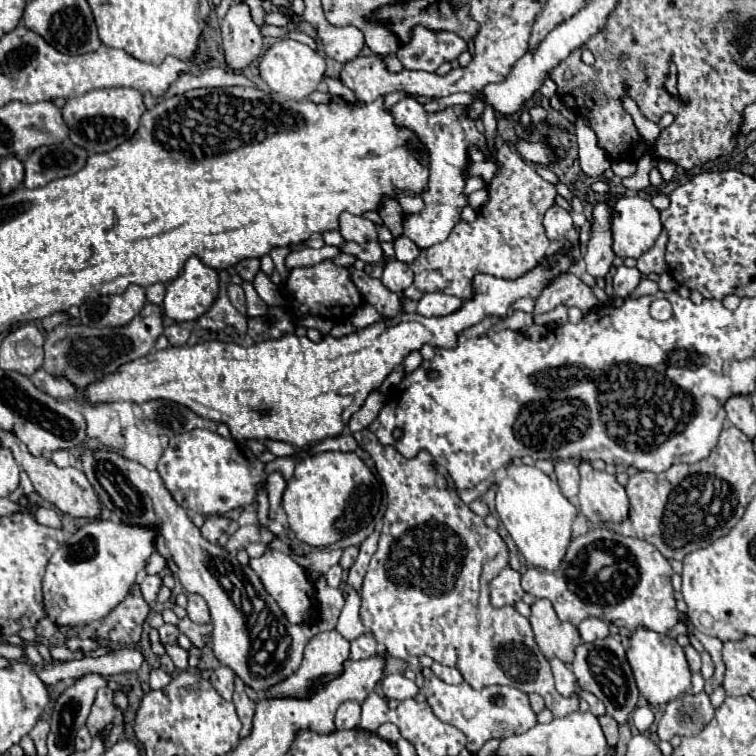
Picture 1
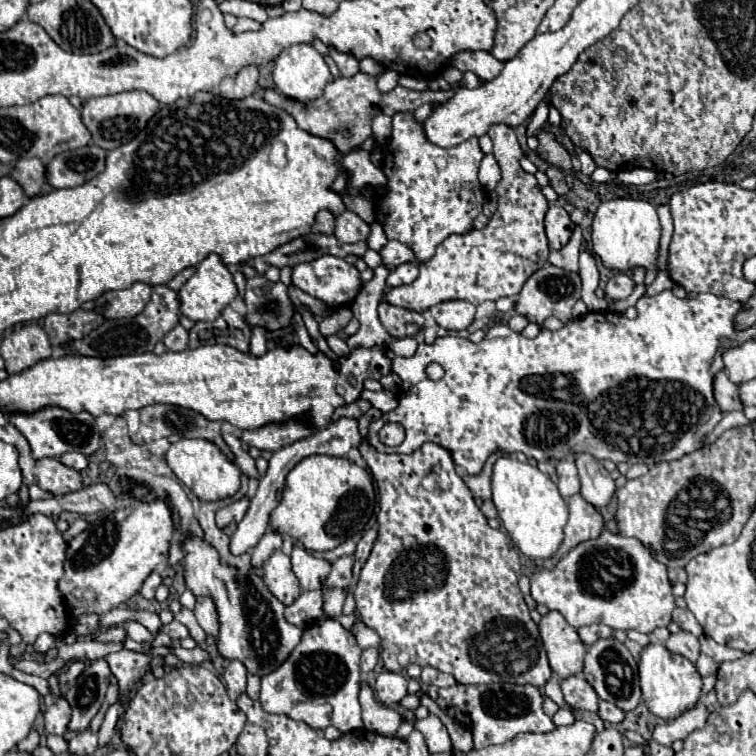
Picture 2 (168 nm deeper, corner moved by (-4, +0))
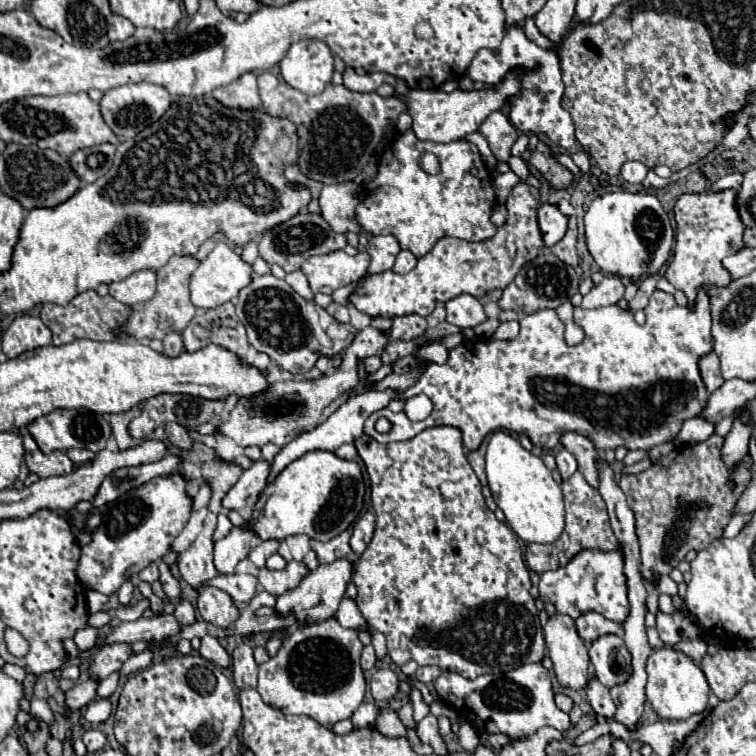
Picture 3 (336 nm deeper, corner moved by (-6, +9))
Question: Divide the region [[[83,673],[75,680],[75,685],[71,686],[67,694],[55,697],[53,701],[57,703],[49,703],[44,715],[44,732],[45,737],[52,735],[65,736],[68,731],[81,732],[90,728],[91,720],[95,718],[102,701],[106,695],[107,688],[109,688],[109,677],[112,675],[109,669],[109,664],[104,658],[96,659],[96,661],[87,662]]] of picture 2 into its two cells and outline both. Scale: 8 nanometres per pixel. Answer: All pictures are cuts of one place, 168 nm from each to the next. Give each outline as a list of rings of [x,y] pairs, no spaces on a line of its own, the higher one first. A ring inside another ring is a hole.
[[[104,658],[96,659],[96,661],[87,662],[83,673],[75,680],[75,685],[71,686],[67,694],[64,696],[65,701],[70,706],[70,719],[68,723],[68,731],[81,732],[90,728],[91,720],[95,718],[102,701],[106,695],[107,688],[109,688],[109,677],[112,675],[109,669],[109,664]]]
[[[63,696],[55,697],[53,701],[57,703],[49,703],[44,715],[44,732],[45,737],[52,735],[65,736],[68,732],[68,723],[70,719],[70,706]]]

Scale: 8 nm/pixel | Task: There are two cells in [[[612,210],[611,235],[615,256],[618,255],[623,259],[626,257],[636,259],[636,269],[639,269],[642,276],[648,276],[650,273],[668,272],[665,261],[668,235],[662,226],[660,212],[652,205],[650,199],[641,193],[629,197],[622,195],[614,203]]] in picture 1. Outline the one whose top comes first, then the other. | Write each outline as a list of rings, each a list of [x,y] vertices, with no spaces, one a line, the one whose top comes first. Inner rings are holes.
[[[636,193],[629,197],[622,195],[614,203],[612,210],[611,235],[615,256],[618,255],[623,259],[626,257],[639,259],[641,255],[653,247],[655,240],[664,230],[660,220],[660,212],[652,205],[650,199],[641,193]]]
[[[662,230],[653,247],[641,255],[639,259],[636,259],[636,269],[639,269],[642,276],[648,276],[650,273],[663,274],[663,272],[668,272],[668,266],[665,261],[667,241],[668,235],[666,230]]]

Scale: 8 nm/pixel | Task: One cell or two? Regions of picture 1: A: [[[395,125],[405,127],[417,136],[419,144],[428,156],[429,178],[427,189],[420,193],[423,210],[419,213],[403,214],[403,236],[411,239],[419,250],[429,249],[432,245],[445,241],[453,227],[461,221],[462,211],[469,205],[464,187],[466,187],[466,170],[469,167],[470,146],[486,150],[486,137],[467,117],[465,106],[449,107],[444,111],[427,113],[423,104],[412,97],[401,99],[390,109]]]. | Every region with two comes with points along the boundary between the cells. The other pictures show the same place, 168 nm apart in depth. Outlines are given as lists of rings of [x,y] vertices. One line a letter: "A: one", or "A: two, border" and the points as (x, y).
A: one

